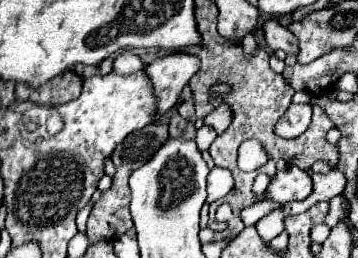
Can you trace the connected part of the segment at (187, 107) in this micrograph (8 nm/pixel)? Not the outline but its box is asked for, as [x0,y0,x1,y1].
[175,85,195,121]

